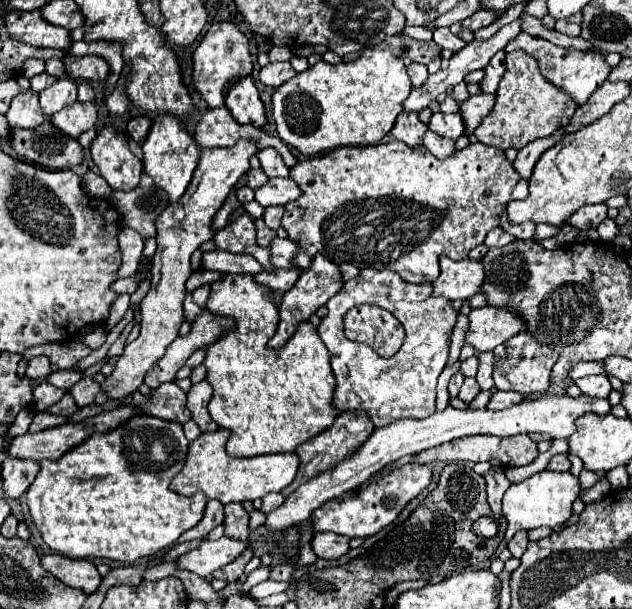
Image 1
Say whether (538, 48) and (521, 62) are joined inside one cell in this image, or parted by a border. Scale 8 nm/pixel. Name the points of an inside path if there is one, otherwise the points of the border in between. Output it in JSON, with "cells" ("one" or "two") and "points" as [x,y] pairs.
{"cells":"two","points":[[507,53],[522,50],[534,57],[538,62],[540,73],[552,85],[562,89],[565,96],[570,98],[577,108]]}

